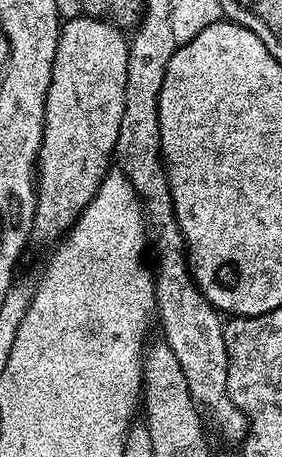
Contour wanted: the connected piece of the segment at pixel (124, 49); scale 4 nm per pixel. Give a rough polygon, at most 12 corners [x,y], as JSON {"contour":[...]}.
{"contour":[[61,23],[33,237],[61,239],[118,148],[130,44]]}

